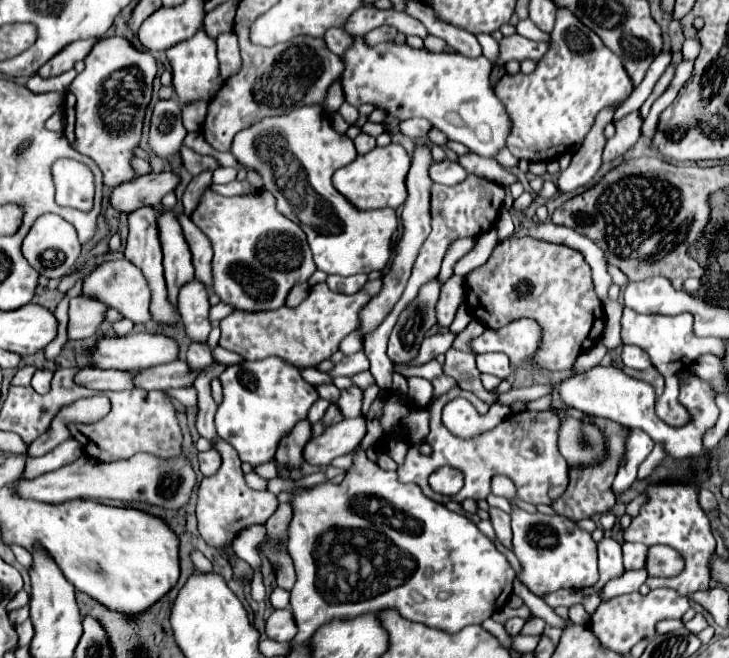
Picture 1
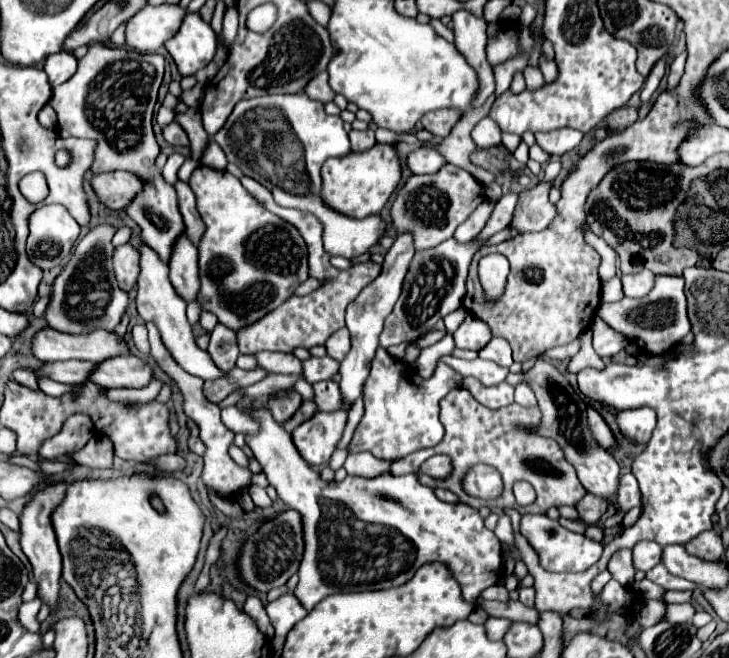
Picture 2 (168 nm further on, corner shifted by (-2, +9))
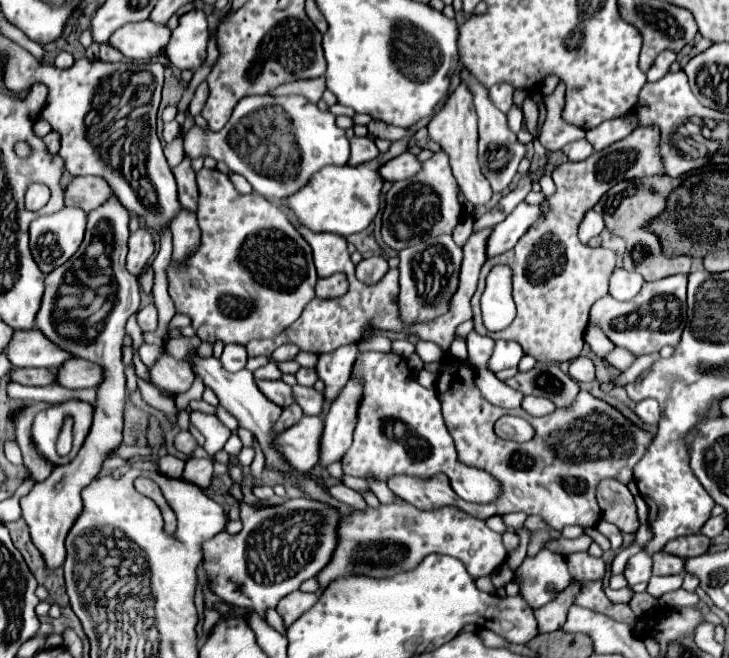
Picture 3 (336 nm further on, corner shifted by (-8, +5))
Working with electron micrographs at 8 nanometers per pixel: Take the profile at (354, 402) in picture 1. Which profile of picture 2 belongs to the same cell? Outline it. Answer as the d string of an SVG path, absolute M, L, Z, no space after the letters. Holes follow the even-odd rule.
M335 380L317 382L313 390L315 390L315 404L319 406L321 412L343 410L343 394L339 392L339 382Z

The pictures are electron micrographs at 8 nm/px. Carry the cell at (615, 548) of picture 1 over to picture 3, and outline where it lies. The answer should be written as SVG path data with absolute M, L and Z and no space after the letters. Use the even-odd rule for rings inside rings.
M639 552L639 554L635 554L635 556L629 558L623 574L625 574L629 586L635 586L639 582L649 582L649 578L653 576L651 568L653 568L651 556L647 552Z

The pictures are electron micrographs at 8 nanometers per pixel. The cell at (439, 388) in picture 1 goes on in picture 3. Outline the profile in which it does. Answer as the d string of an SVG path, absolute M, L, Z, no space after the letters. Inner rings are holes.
M361 352L353 364L351 376L363 382L363 394L357 408L353 444L341 460L347 476L387 482L397 474L431 478L443 472L449 476L453 490L467 502L487 504L501 494L501 486L487 476L487 472L457 462L453 438L443 422L437 392L423 388L415 380L405 358L393 352Z

